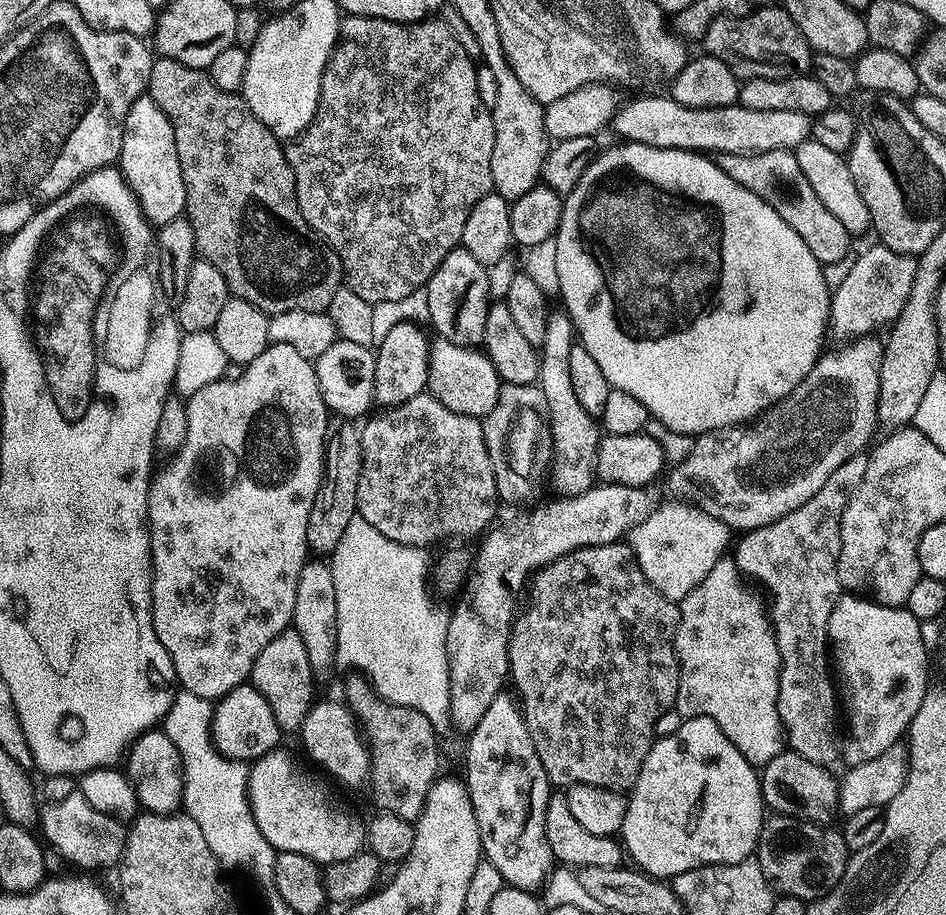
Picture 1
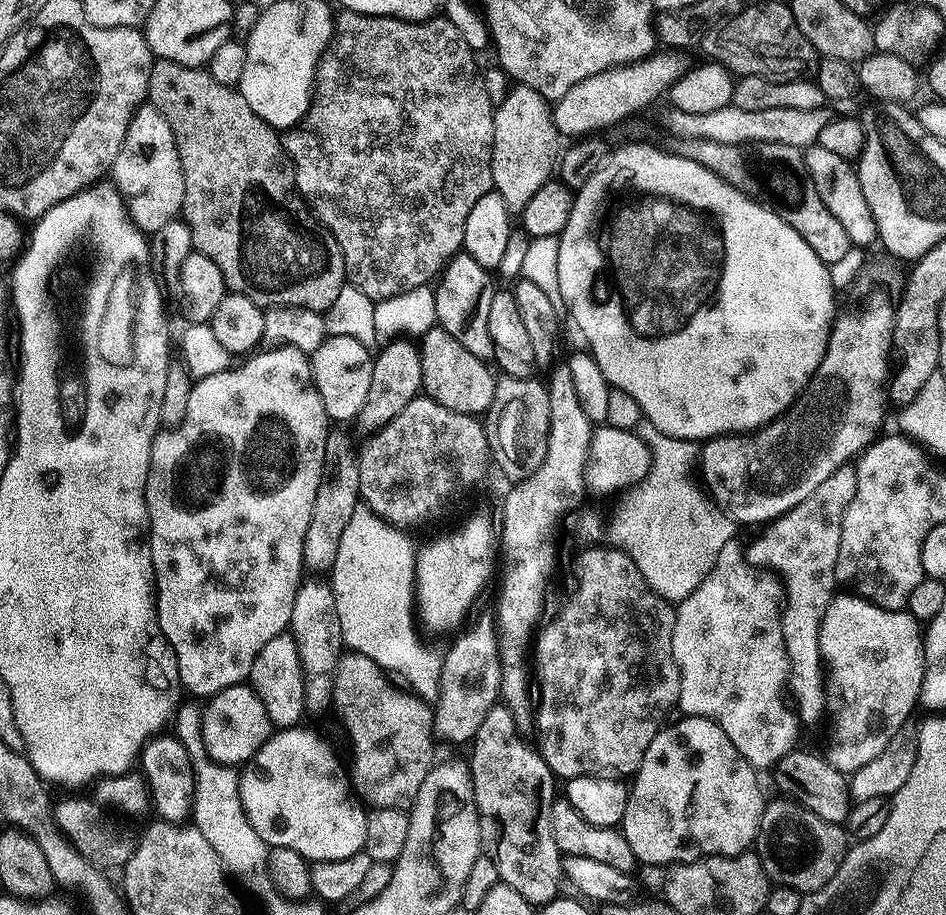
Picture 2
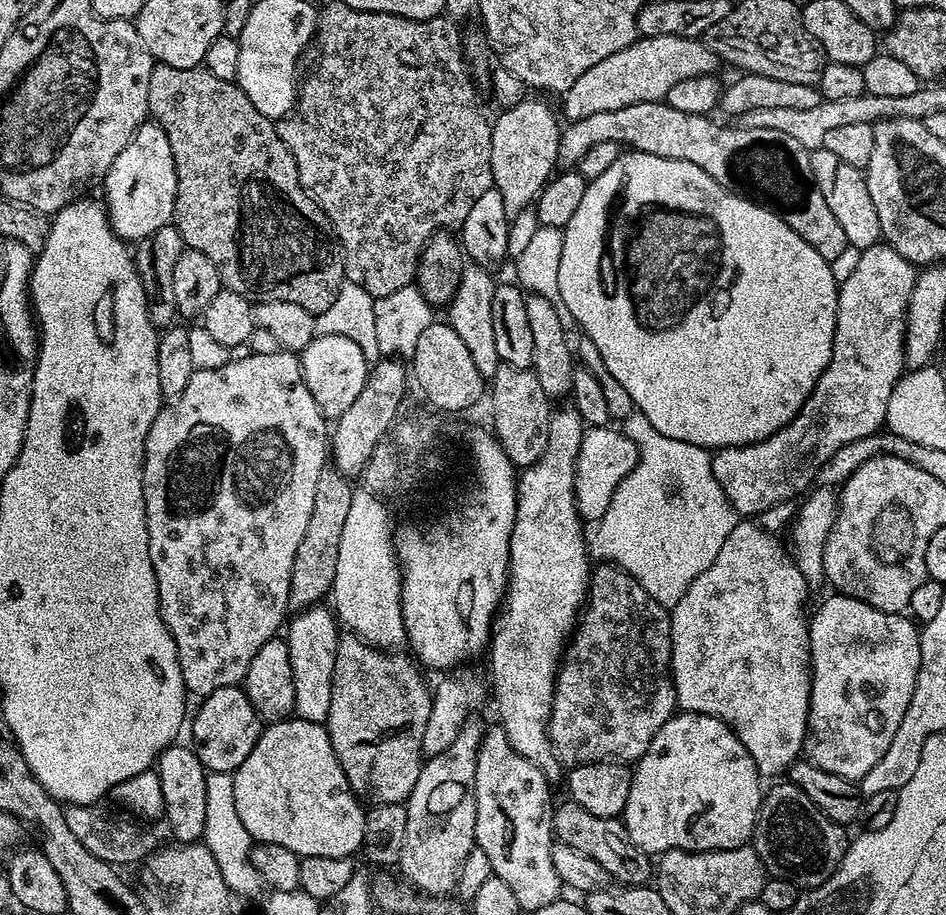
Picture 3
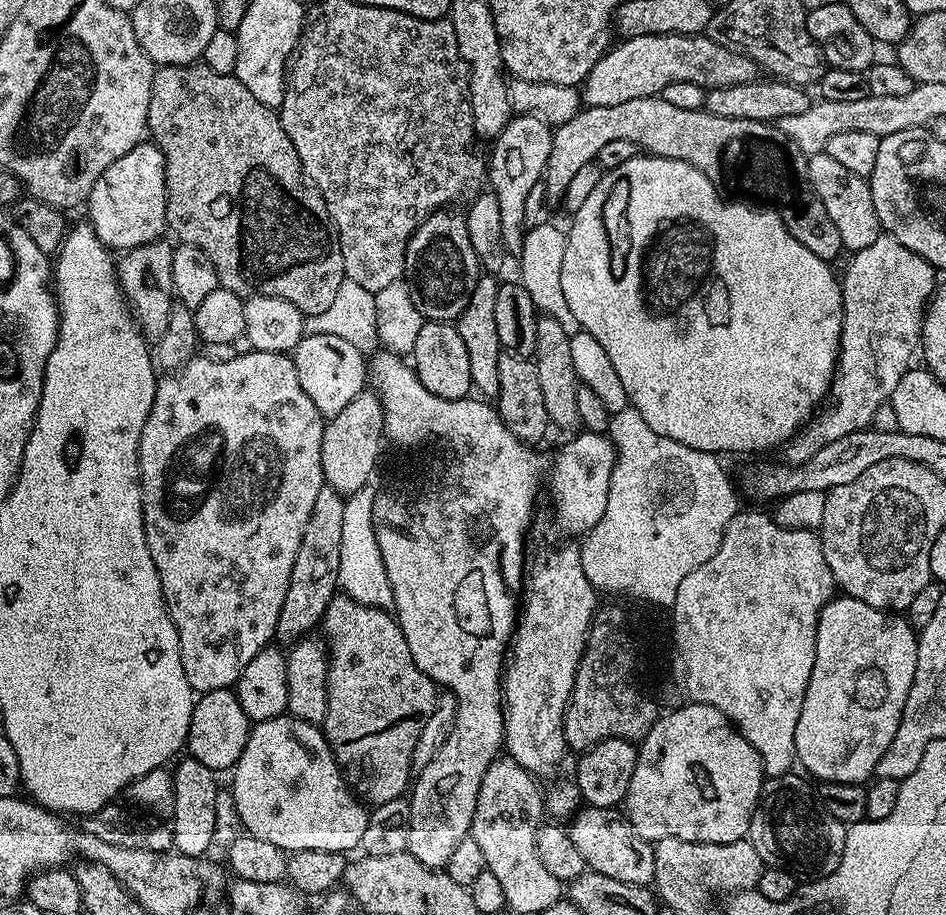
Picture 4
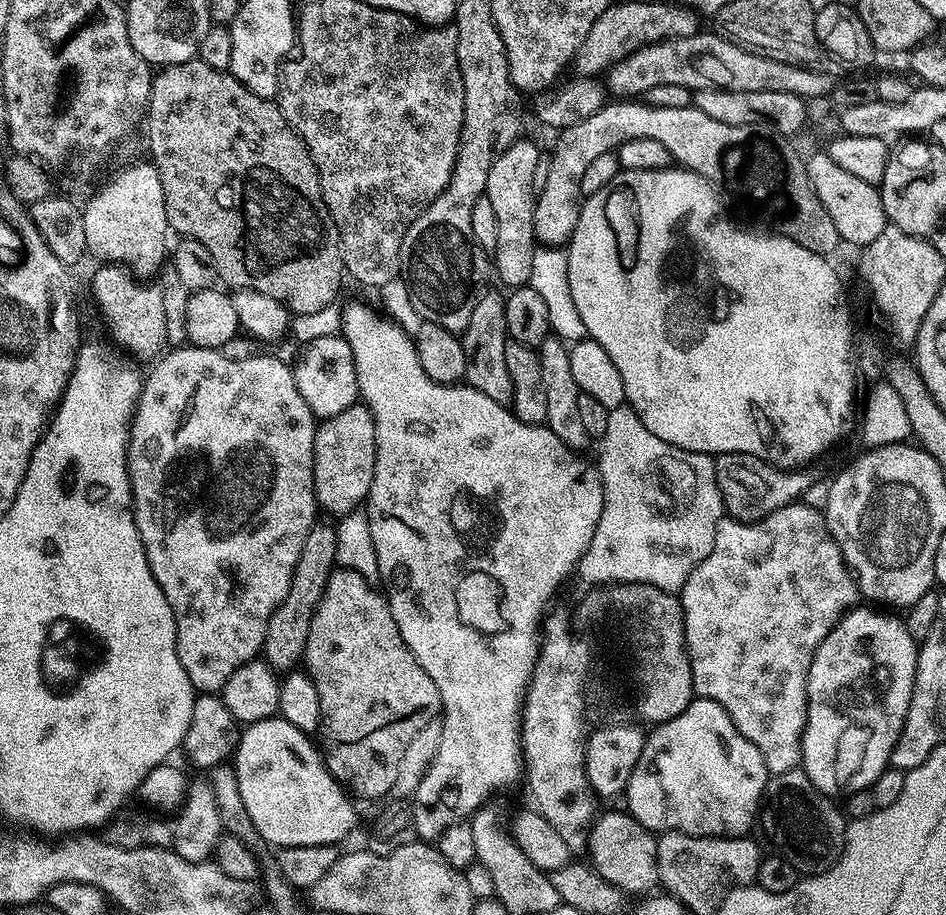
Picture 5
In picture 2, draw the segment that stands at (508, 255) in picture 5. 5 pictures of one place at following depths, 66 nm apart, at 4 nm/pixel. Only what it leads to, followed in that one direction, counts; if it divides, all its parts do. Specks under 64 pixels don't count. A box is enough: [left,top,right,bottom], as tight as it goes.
[492,86,558,213]

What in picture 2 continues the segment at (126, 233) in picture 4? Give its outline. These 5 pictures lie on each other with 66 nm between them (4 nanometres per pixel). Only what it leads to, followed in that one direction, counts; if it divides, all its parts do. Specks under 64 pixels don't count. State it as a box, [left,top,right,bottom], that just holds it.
[110,104,184,234]

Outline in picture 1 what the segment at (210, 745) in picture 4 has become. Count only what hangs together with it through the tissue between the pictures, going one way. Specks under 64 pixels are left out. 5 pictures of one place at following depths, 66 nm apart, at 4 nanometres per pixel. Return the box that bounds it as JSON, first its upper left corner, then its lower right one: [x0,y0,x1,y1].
[212,682,282,762]

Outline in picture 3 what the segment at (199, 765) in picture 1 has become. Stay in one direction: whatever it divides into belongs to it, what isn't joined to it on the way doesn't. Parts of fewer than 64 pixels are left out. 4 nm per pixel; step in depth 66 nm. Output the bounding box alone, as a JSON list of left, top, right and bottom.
[202,772,258,888]

